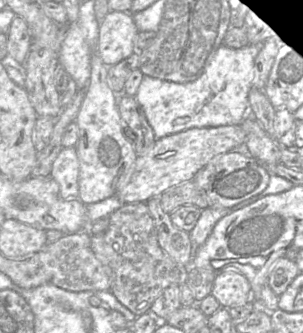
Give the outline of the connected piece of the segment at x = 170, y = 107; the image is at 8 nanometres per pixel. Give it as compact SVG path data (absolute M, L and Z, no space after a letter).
M257 43L247 44L240 48L230 48L222 44L201 76L187 83L171 82L144 75L134 97L144 110L156 139L190 128L237 125L241 124L244 118L251 116L248 94L253 87L254 61L262 46L263 43Z

